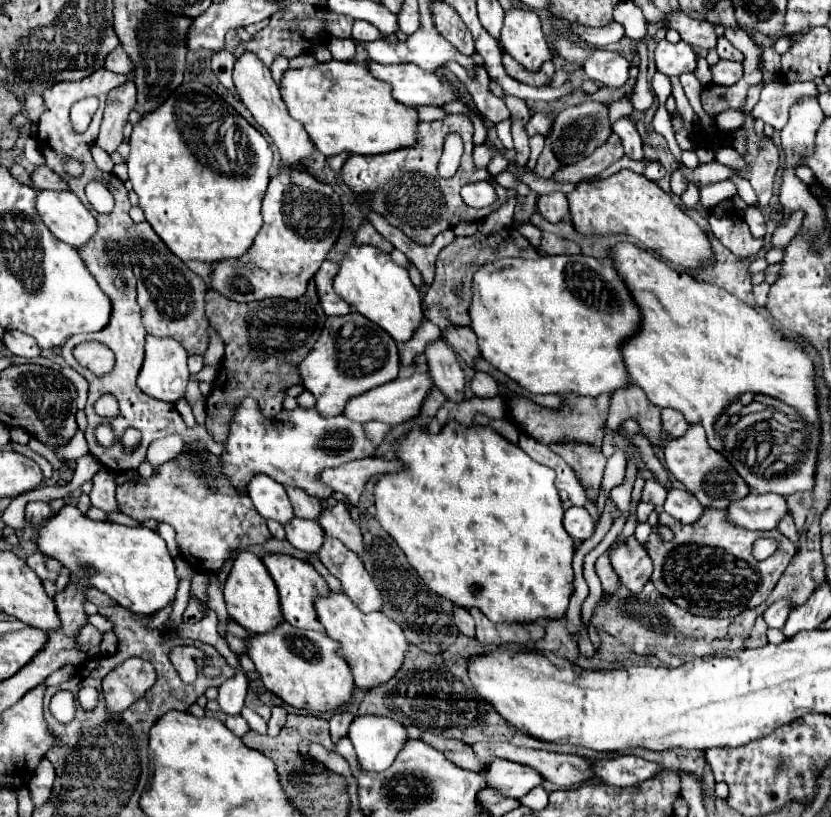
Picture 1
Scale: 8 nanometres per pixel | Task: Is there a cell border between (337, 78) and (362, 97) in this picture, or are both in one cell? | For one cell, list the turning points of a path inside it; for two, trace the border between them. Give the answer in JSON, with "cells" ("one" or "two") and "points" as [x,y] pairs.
{"cells":"one","points":[[358,96]]}

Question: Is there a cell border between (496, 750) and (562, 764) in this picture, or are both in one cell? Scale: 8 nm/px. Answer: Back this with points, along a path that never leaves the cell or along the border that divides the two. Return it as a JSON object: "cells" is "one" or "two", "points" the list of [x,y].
{"cells":"one","points":[[537,764],[558,775]]}

